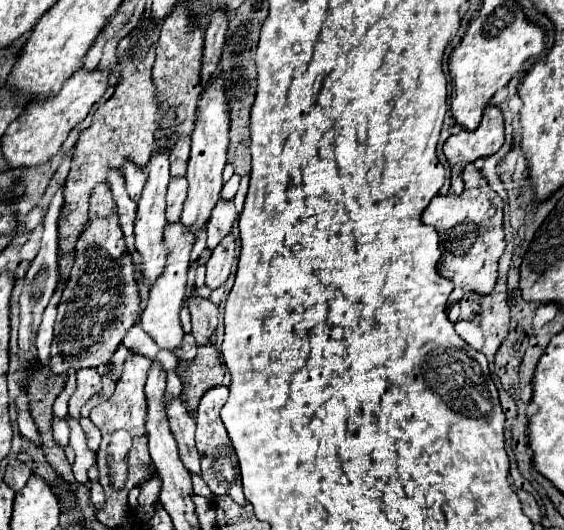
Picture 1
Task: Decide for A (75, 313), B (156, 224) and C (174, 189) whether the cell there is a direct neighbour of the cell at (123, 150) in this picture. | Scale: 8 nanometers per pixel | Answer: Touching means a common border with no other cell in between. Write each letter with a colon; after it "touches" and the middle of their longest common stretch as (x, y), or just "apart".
A: touches (82, 231)
B: touches (149, 159)
C: apart

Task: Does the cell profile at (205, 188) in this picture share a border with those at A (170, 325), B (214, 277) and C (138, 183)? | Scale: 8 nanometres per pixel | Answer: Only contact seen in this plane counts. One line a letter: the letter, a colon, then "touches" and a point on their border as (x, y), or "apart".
A: touches (187, 230)
B: apart
C: apart

